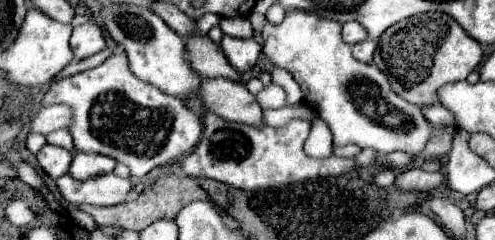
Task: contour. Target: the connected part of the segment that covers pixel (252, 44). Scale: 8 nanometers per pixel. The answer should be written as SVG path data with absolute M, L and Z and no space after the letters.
M224 36L220 48L224 50L224 56L228 58L230 66L240 74L254 68L260 56L260 44L256 40L238 40L238 38Z

